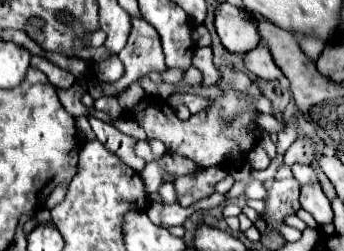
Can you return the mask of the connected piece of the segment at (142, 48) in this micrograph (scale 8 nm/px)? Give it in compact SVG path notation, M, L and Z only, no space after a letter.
M132 17L132 31L130 31L126 47L120 51L120 59L126 67L126 75L116 83L102 83L100 89L88 89L88 93L94 95L94 99L102 95L116 97L128 85L148 75L150 71L166 69L158 31L154 31L154 27L150 27L150 23L146 23L144 19Z

